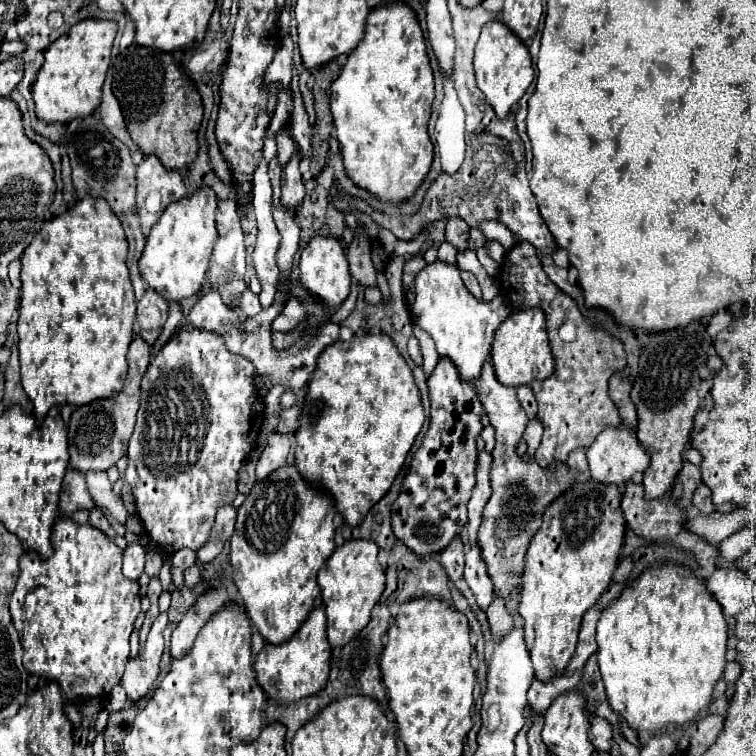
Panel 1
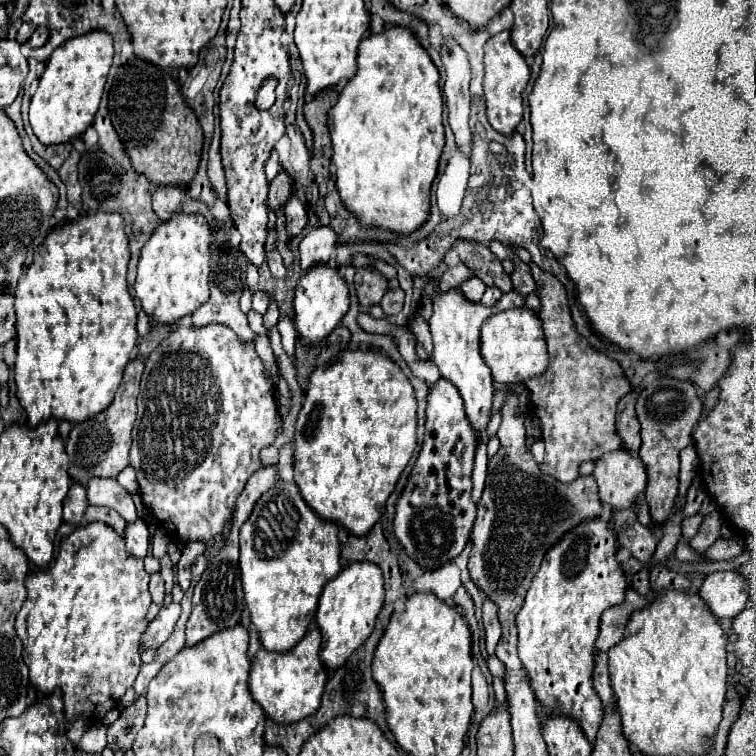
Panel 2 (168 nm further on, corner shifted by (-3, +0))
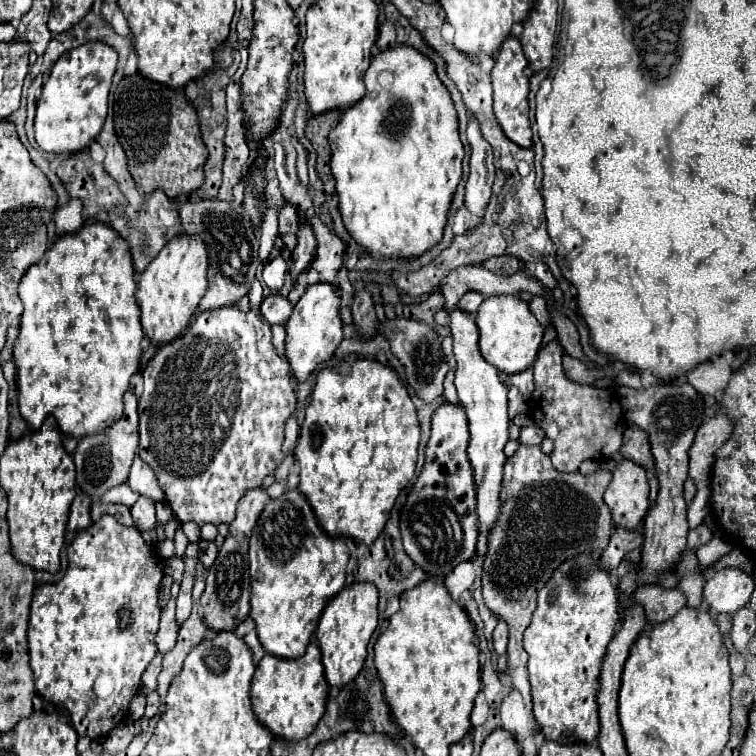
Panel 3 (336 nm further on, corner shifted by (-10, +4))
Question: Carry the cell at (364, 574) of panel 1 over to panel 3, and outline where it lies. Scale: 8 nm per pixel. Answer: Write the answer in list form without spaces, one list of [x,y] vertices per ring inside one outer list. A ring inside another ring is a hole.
[[[352,584],[346,586],[336,598],[328,602],[320,616],[320,624],[316,630],[316,640],[322,652],[324,676],[328,686],[344,688],[348,686],[364,668],[364,660],[368,656],[368,644],[372,632],[378,624],[378,590],[374,584]]]

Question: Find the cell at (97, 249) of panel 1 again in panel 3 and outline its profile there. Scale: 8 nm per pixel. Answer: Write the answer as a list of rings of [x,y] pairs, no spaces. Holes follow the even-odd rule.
[[[92,222],[74,234],[60,236],[42,260],[28,268],[20,284],[24,314],[14,344],[14,364],[20,414],[32,428],[42,426],[46,416],[54,416],[60,432],[82,438],[104,432],[122,416],[122,396],[140,366],[140,342],[144,338],[134,292],[130,248],[114,228],[102,222]]]

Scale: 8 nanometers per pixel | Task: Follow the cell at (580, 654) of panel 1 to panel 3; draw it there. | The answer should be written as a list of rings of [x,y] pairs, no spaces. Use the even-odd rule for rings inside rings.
[[[642,586],[636,590],[634,602],[642,602],[646,616],[652,624],[670,620],[680,608],[686,606],[686,596],[678,588],[662,586]]]

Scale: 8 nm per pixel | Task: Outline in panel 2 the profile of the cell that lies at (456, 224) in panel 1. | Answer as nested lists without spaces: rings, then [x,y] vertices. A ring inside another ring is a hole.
[[[455,240],[451,246],[461,258],[461,262],[485,282],[485,286],[497,286],[501,292],[513,290],[511,278],[505,274],[501,262],[491,254],[491,250],[485,244],[479,244],[475,240]]]

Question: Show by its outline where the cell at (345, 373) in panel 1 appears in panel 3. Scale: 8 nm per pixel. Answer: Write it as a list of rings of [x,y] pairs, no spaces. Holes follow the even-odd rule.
[[[360,358],[352,364],[342,362],[338,372],[336,368],[322,370],[306,406],[306,418],[300,426],[298,446],[294,450],[300,468],[298,490],[310,502],[320,528],[326,530],[328,536],[352,538],[366,546],[374,544],[390,518],[398,494],[414,476],[418,440],[420,426],[416,408],[392,368],[376,360]]]

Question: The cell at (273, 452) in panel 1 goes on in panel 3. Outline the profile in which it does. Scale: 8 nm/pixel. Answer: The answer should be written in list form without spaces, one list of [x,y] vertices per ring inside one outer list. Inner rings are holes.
[[[256,488],[254,492],[246,492],[246,496],[238,502],[238,512],[234,522],[230,524],[230,532],[218,550],[218,558],[208,570],[206,590],[200,598],[200,606],[204,612],[204,622],[210,630],[234,630],[250,612],[250,570],[248,570],[248,540],[256,520],[260,518],[264,504],[268,500],[266,490]]]

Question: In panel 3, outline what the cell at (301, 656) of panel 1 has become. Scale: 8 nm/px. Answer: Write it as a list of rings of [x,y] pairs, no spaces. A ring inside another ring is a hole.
[[[312,642],[306,654],[296,660],[284,660],[266,654],[254,672],[250,698],[252,710],[258,716],[260,724],[266,724],[266,728],[276,738],[298,742],[310,736],[324,714],[328,698],[328,684],[322,676],[322,658],[318,644]]]

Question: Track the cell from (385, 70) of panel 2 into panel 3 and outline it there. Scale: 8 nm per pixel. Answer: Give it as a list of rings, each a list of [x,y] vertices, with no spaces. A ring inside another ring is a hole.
[[[394,46],[382,50],[372,58],[364,82],[366,96],[354,108],[348,108],[330,132],[330,170],[336,178],[342,222],[356,244],[376,260],[418,258],[442,240],[448,208],[462,178],[464,144],[458,134],[458,116],[434,64],[420,52],[414,52],[414,48]],[[386,120],[398,120],[406,136],[390,140],[386,136]]]

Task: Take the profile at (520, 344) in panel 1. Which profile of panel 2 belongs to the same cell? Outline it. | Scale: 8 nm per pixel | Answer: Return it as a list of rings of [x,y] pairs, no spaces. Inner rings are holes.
[[[511,308],[497,312],[481,328],[481,354],[491,368],[495,382],[521,384],[527,378],[541,376],[549,366],[541,318],[527,308]]]

